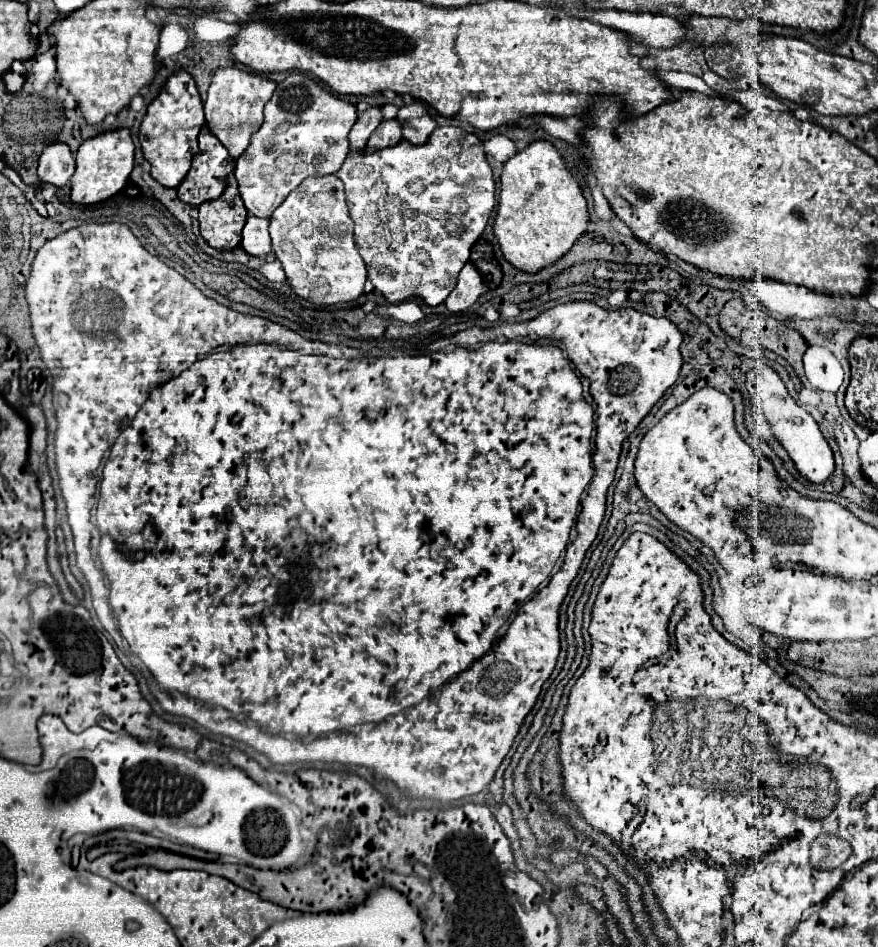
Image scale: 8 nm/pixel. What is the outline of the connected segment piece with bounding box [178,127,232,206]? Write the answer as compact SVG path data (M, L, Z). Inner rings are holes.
M203 127L201 130L199 138L202 139L202 136L204 143L199 141L201 152L193 157L190 172L178 186L178 198L192 206L218 198L224 192L228 172L232 172L232 162L224 160L219 166L219 154L228 154L228 151L218 138L216 139L207 127ZM214 170L218 170L218 172L214 172ZM192 190L194 190L194 194L192 194Z

